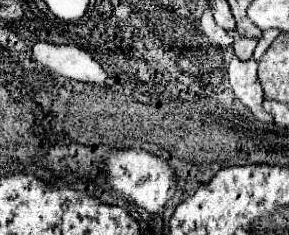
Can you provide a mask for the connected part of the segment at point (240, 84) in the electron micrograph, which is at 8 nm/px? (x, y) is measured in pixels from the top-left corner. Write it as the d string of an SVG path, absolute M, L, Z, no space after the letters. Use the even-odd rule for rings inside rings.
M233 58L227 72L235 96L253 112L253 116L261 122L273 122L273 118L263 110L263 88L257 80L257 62L239 62L237 58Z

